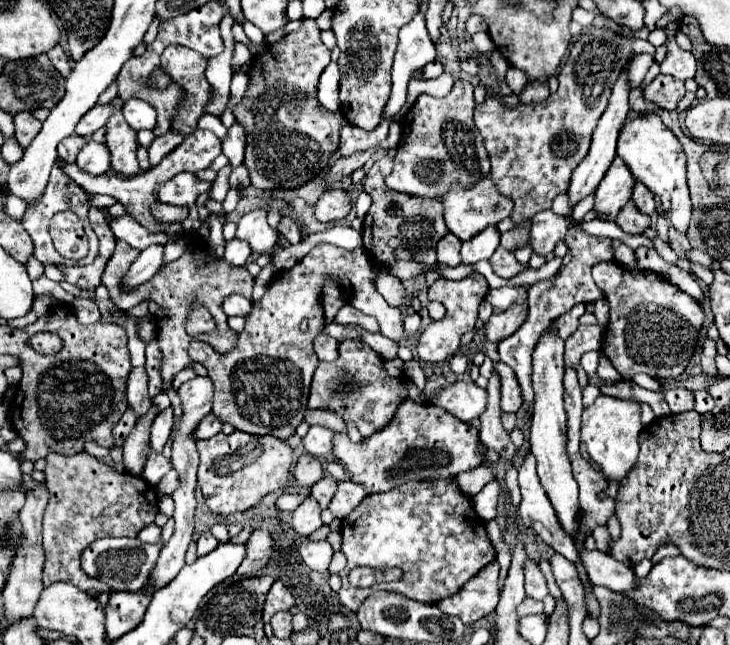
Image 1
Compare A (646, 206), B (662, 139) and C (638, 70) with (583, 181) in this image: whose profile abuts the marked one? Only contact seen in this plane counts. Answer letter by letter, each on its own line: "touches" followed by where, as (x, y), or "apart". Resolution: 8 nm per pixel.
A: apart
B: touches (618, 135)
C: touches (628, 76)

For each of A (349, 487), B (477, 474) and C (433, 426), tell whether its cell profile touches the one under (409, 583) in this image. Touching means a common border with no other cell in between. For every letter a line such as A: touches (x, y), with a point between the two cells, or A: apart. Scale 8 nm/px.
A: touches (353, 509)
B: touches (460, 489)
C: touches (412, 480)

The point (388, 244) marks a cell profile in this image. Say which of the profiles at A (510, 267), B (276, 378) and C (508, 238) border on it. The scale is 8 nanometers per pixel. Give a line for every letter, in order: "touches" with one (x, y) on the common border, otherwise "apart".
A: apart
B: touches (368, 255)
C: apart

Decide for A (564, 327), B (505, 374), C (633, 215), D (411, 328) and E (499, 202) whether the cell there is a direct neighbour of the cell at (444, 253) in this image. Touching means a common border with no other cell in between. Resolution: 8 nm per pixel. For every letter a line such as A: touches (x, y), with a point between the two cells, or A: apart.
A: apart
B: apart
C: apart
D: apart
E: touches (456, 235)

